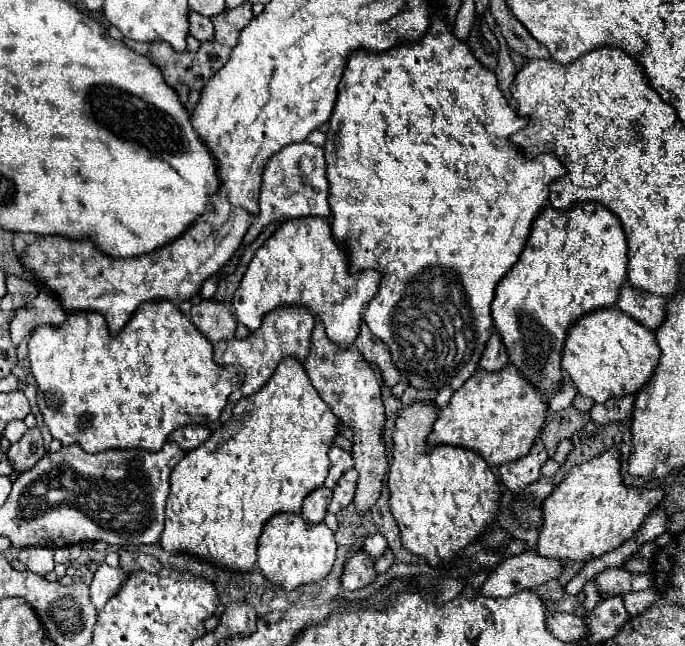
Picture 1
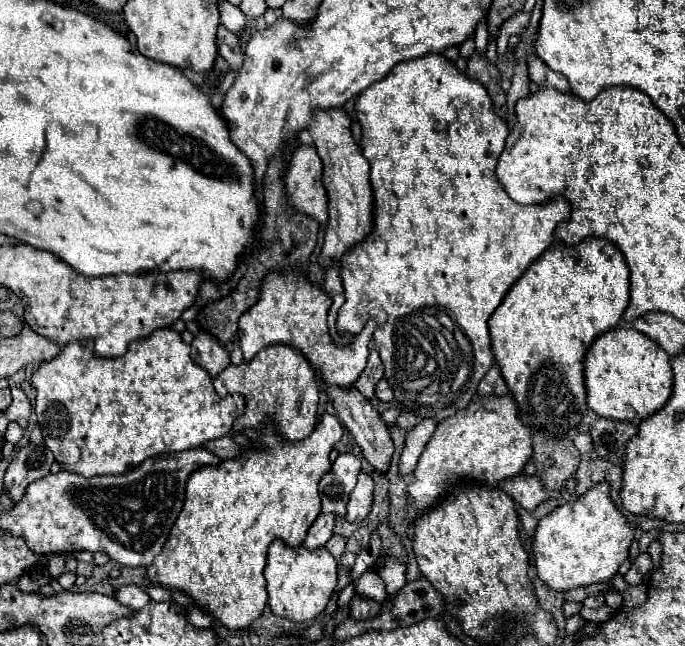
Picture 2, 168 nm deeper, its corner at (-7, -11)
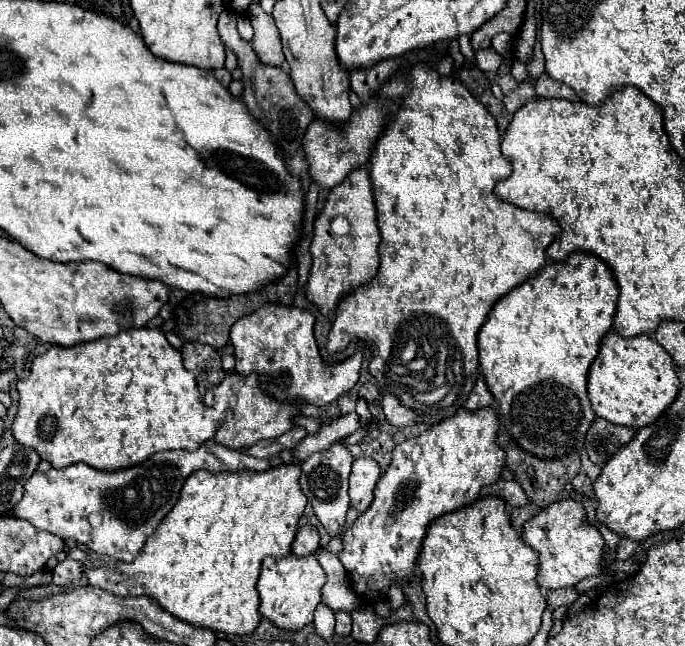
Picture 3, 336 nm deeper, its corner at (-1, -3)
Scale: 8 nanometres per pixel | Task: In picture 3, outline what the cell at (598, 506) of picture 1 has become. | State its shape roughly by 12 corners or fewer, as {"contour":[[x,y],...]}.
{"contour":[[556,500],[524,522],[548,590],[602,572],[608,548],[584,504]]}

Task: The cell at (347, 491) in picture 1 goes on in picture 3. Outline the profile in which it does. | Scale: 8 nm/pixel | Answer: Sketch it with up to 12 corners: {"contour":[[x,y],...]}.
{"contour":[[358,458],[350,474],[350,506],[360,514],[374,500],[380,468]]}

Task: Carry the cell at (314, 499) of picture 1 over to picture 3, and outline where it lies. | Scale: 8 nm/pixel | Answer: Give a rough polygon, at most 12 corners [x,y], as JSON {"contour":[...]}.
{"contour":[[304,524],[292,544],[296,556],[318,550],[320,532]]}

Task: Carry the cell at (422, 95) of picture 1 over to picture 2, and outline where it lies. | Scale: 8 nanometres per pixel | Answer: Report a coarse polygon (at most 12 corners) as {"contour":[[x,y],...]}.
{"contour":[[440,54],[360,92],[374,230],[338,334],[442,422],[570,218],[496,180],[508,126]]}

